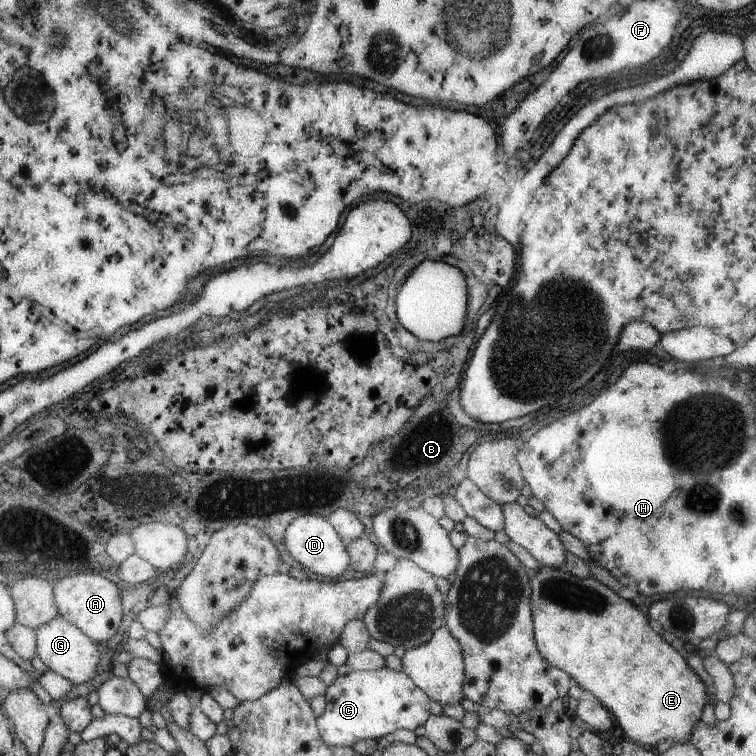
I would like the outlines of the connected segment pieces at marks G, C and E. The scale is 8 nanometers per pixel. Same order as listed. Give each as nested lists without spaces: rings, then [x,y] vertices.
[[[59,614],[47,624],[35,630],[36,656],[47,666],[48,671],[65,678],[73,685],[89,681],[97,670],[99,662],[98,646],[91,641],[79,628],[66,622]]]
[[[385,666],[377,670],[355,671],[351,670],[343,676],[337,676],[330,686],[326,686],[325,705],[323,714],[316,718],[317,731],[321,740],[330,748],[341,746],[350,748],[357,740],[379,741],[382,736],[392,733],[397,729],[415,731],[420,725],[424,725],[429,718],[428,710],[430,699],[402,671],[394,672]]]
[[[540,566],[537,570],[530,572],[529,586],[531,588],[531,595],[529,596],[529,610],[531,610],[531,618],[533,622],[533,640],[537,648],[537,652],[550,666],[563,670],[578,686],[583,688],[589,694],[597,698],[600,705],[602,705],[621,727],[626,739],[637,742],[638,745],[645,748],[654,748],[659,742],[663,740],[672,740],[673,743],[684,744],[687,742],[687,734],[691,735],[695,724],[700,720],[703,712],[703,707],[710,702],[710,697],[707,695],[705,684],[691,671],[687,666],[687,662],[683,660],[683,656],[669,646],[669,643],[663,640],[663,636],[659,636],[656,627],[651,621],[644,616],[640,610],[635,607],[631,601],[619,598],[613,590],[603,586],[597,582],[593,577],[575,578],[566,572],[564,568],[547,568],[547,566]]]

